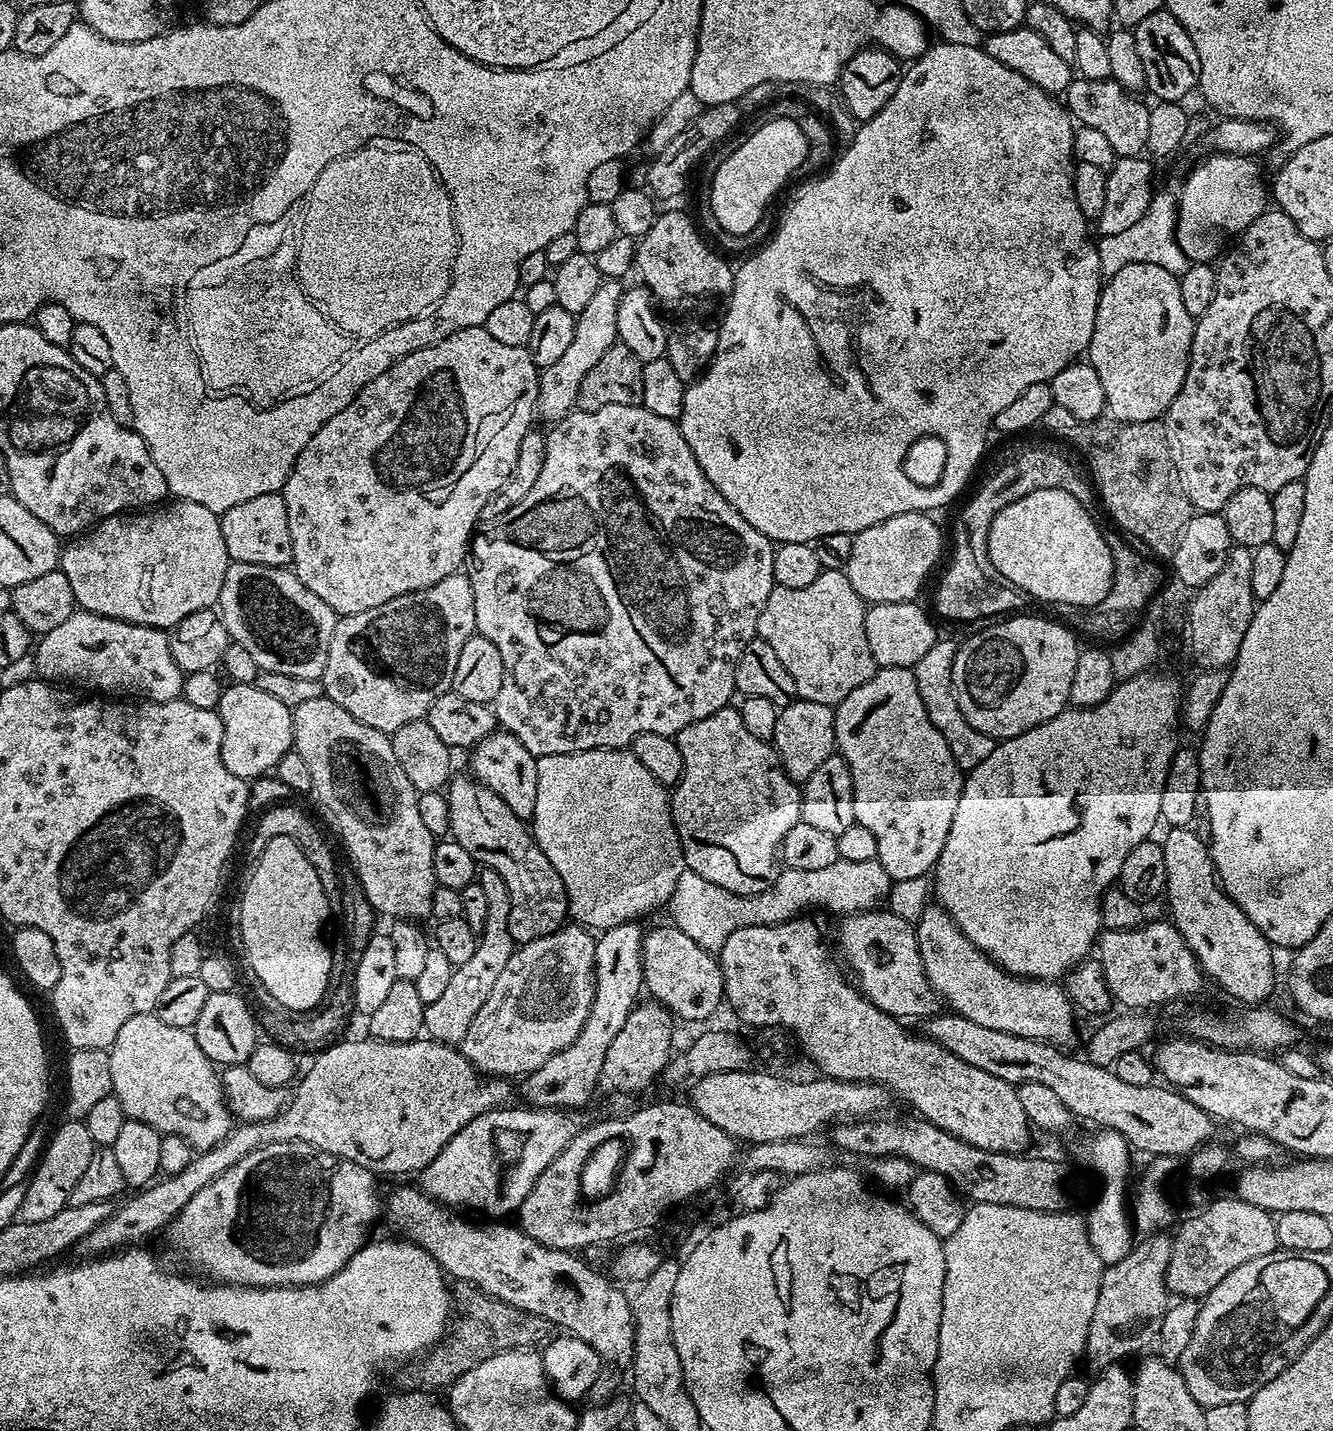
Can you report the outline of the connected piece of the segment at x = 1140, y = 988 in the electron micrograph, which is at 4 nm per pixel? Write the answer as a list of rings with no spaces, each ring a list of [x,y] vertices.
[[[1167,919],[1145,922],[1134,930],[1104,930],[1098,937],[1098,959],[1102,966],[1102,976],[1117,1005],[1128,1010],[1156,1010],[1159,1004],[1168,1004],[1171,1000],[1184,1000],[1187,996],[1196,996],[1206,985],[1206,977],[1200,970],[1200,964],[1194,958],[1186,938]]]

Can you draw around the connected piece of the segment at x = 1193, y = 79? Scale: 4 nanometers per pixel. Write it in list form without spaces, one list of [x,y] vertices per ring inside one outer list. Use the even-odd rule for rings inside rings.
[[[1161,10],[1142,18],[1134,26],[1136,41],[1138,42],[1138,55],[1142,57],[1142,66],[1146,69],[1144,83],[1147,91],[1156,95],[1157,101],[1175,100],[1183,101],[1183,96],[1197,91],[1200,83],[1200,59],[1198,50],[1194,50],[1194,42],[1190,42],[1190,34],[1167,10]]]

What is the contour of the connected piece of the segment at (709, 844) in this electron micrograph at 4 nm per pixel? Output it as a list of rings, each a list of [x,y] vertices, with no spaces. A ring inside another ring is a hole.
[[[729,706],[718,710],[714,714],[710,714],[708,718],[702,718],[698,722],[686,726],[674,739],[679,753],[682,754],[682,776],[679,784],[671,789],[670,803],[672,805],[672,821],[680,839],[680,849],[684,855],[685,869],[694,874],[702,874],[702,878],[706,878],[706,882],[714,882],[714,886],[722,886],[722,890],[730,890],[734,894],[753,896],[762,890],[766,890],[776,882],[780,844],[786,838],[786,834],[790,834],[790,826],[801,823],[801,785],[784,773],[784,767],[780,765],[780,756],[771,743],[762,738],[754,738],[754,734],[750,734],[750,730],[746,730],[746,726],[742,726],[739,707]]]

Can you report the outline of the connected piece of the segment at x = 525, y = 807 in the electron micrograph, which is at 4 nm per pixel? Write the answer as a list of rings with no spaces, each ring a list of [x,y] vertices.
[[[503,730],[491,732],[486,738],[478,741],[476,747],[471,749],[470,756],[471,775],[479,783],[494,790],[494,794],[498,794],[498,798],[502,798],[502,802],[506,802],[506,806],[514,810],[516,817],[525,822],[531,821],[534,814],[534,798],[538,794],[537,757],[532,756],[530,750],[526,750],[526,746],[522,746],[522,742],[514,738],[514,734]]]

